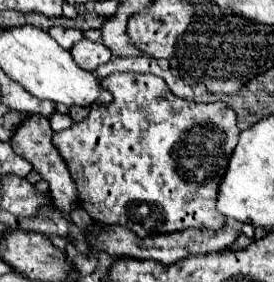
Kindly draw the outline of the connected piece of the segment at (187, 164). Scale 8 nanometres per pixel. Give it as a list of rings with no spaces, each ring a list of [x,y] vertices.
[[[111,73],[101,79],[113,95],[111,107],[91,107],[89,115],[69,129],[53,133],[53,145],[69,167],[79,191],[79,205],[101,225],[123,225],[139,237],[183,229],[221,229],[225,217],[215,209],[219,181],[239,141],[235,111],[225,103],[187,101],[169,91],[157,75]]]

